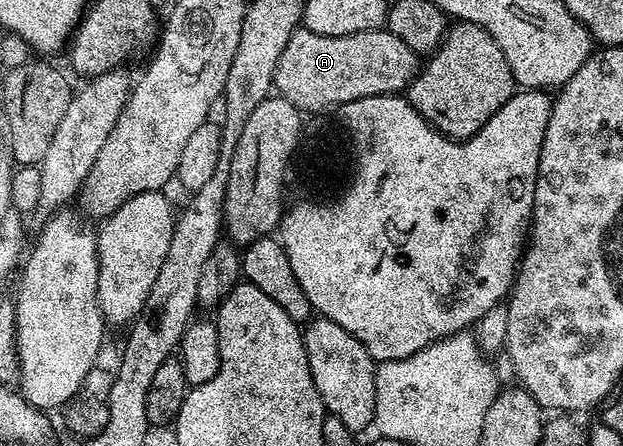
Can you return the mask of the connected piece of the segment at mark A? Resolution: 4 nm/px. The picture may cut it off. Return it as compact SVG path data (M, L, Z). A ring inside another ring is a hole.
M299 27L288 39L288 45L276 64L273 88L277 96L290 101L303 114L322 115L339 105L347 105L356 99L368 99L372 95L395 95L413 81L420 68L420 57L410 50L408 43L396 39L390 30L383 27L372 31L360 31L356 35L316 35L305 27Z

